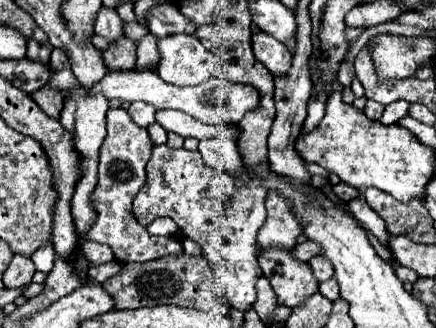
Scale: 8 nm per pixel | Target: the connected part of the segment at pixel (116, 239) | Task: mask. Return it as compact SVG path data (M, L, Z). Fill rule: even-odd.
M116 108L108 112L106 122L108 134L100 146L100 162L98 162L98 184L91 196L91 204L96 210L96 222L86 233L85 240L100 242L112 248L116 260L120 262L148 262L164 256L182 254L182 238L178 236L152 236L146 226L132 216L132 200L136 192L144 186L146 180L146 162L152 152L152 140L146 128L140 128L132 122L124 108Z

